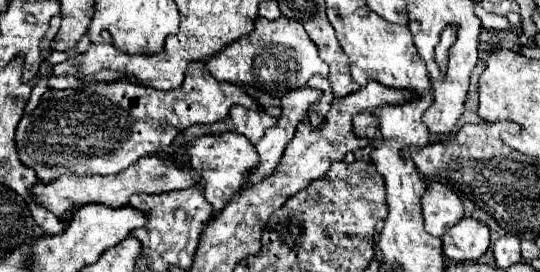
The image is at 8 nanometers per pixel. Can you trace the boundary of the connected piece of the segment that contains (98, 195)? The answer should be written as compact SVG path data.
M152 155L152 157L142 157L140 161L136 161L136 165L128 167L116 175L108 175L108 177L62 175L52 183L38 181L36 185L32 185L32 189L28 189L28 193L34 203L40 203L48 211L52 211L56 217L70 219L74 215L74 211L78 211L82 205L88 205L88 203L102 203L106 207L124 207L124 205L128 205L128 197L132 193L164 193L164 191L186 189L192 185L196 185L196 179L190 173L176 167L168 157Z

